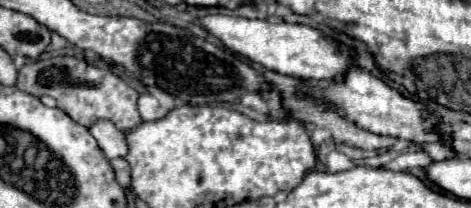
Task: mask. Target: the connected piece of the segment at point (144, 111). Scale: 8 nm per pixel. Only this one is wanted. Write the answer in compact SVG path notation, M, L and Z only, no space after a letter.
M142 94L140 100L138 100L138 110L140 110L140 116L144 122L154 122L154 120L160 120L168 114L168 108L164 108L154 96L150 94Z

